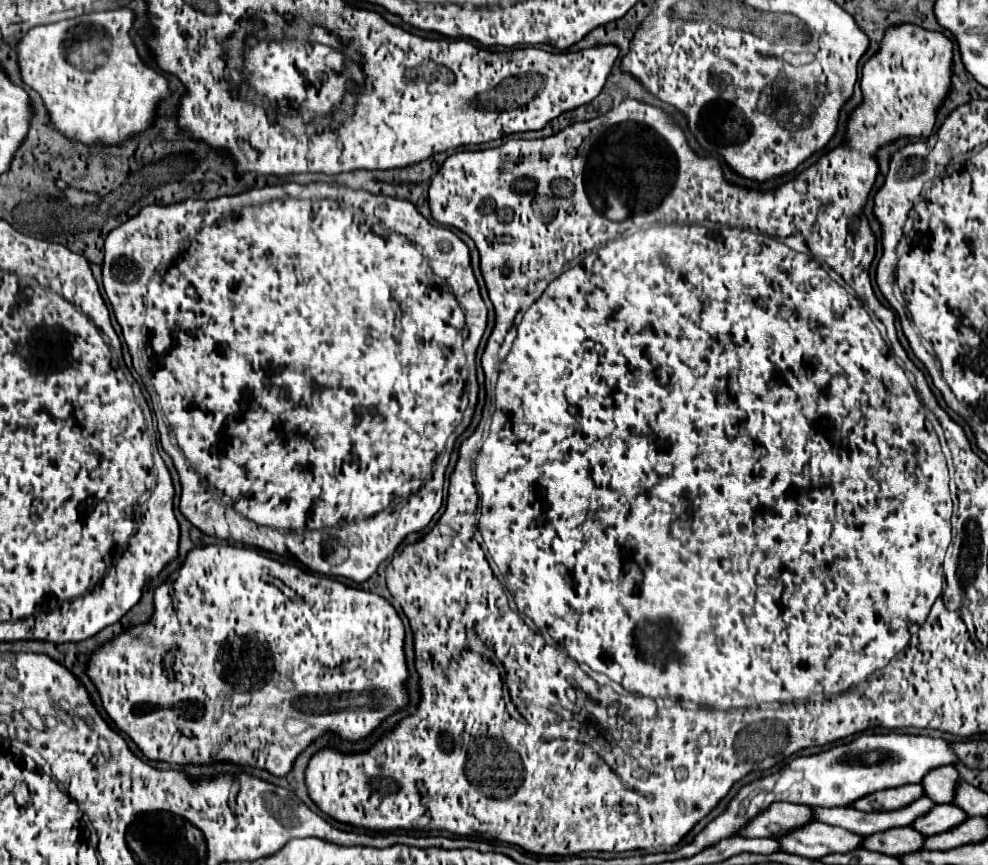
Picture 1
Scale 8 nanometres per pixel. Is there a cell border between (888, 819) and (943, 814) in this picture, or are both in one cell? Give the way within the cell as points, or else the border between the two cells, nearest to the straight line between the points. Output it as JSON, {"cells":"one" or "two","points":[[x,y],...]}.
{"cells":"two","points":[[912,826],[912,823],[915,822],[917,818],[920,818],[920,815],[928,814],[928,811],[931,811],[932,807],[935,807],[935,804]]}

